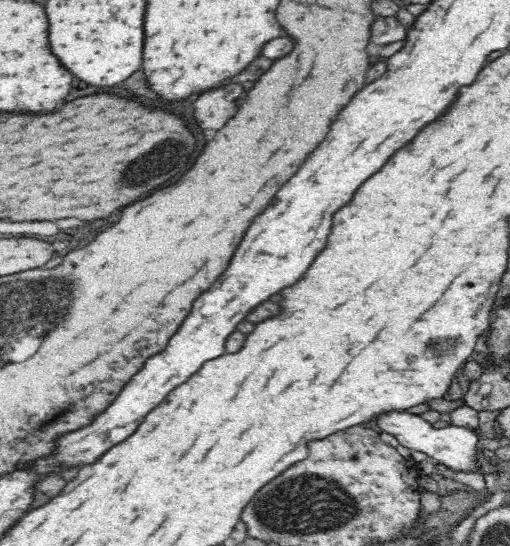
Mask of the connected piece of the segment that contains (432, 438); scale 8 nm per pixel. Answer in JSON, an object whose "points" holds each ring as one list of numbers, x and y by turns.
{"points":[[391,411,387,414,382,414,375,419,377,428,381,432,385,432,395,436,397,441,413,451,421,451,431,458,434,464,445,465,453,471,467,471,467,473,477,473,478,455,475,449,475,437,477,433,459,426,449,425,443,429,435,429,431,423,427,423,421,416,412,415,407,412]]}

